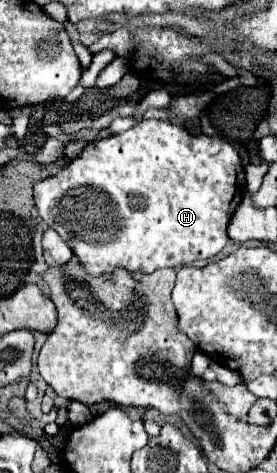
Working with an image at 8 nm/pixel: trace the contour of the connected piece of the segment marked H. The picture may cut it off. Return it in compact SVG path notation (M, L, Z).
M143 120L135 128L123 132L123 134L113 134L111 138L89 142L87 148L83 150L83 154L79 158L71 160L71 164L65 166L63 170L59 170L57 176L45 178L45 180L35 184L35 206L39 210L41 220L49 228L53 228L69 244L73 254L79 258L81 266L85 266L85 270L91 272L93 276L111 276L119 268L123 268L127 272L151 274L159 268L187 266L195 260L213 258L215 254L219 254L223 250L223 246L229 240L227 224L229 224L229 218L233 216L235 208L243 200L243 196L245 196L245 172L243 172L243 166L241 166L239 152L229 142L225 142L221 138L211 138L211 136L205 136L205 134L193 136L187 130L183 130L181 126L167 122L167 120Z

